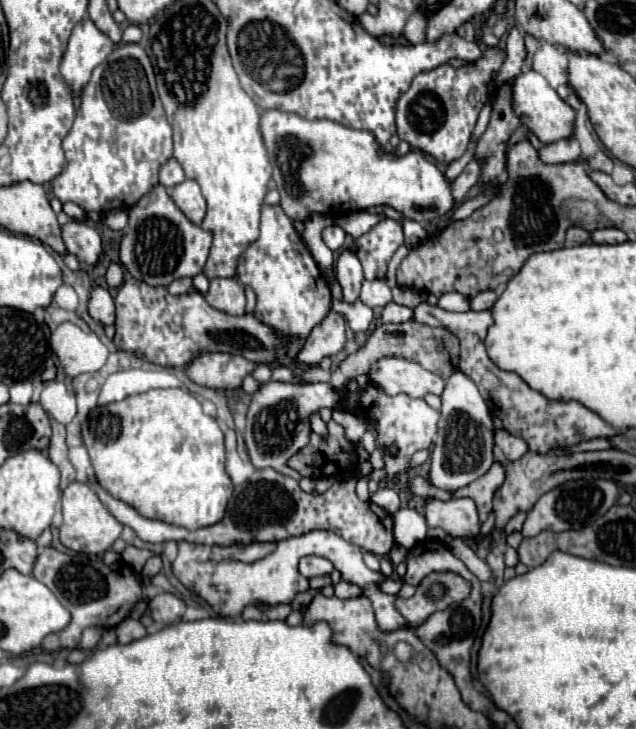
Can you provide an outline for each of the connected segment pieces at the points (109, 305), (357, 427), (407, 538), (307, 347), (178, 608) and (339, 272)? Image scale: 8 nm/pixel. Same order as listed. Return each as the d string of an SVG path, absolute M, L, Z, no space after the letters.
M97 287L91 293L91 301L89 301L89 315L103 323L103 325L113 325L115 323L115 303L113 297L109 295L107 289Z
M343 407L333 409L333 419L335 419L339 425L345 427L347 437L349 437L353 443L355 443L357 439L361 439L363 433L365 433L365 429L367 429L367 423L365 423L365 417L363 417L363 415L357 415L357 413L353 413L353 411L349 411L349 409L343 409Z
M399 509L393 513L393 537L405 549L413 549L419 541L427 537L427 523L415 509Z
M331 311L323 325L317 325L307 337L297 361L305 365L319 365L323 357L337 355L347 342L345 317Z
M159 593L155 595L151 601L149 601L149 609L147 613L157 621L157 623L163 623L163 625L171 625L175 621L179 621L185 613L185 603L171 595L171 593Z
M343 249L335 263L335 277L343 287L343 301L353 303L359 297L363 283L363 269L357 253L353 249Z

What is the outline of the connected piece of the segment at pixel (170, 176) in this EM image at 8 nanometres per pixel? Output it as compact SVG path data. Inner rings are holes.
M171 157L167 163L161 165L161 169L159 169L159 183L161 185L175 187L175 185L179 185L183 181L185 181L185 173L183 173L181 165L177 163L177 159Z

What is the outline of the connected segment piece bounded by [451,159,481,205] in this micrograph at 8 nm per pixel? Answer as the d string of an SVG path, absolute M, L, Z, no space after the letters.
M473 159L467 163L467 169L463 169L463 173L453 181L451 189L453 189L453 199L455 203L463 203L465 195L469 193L469 189L477 183L479 179L479 167L481 167L481 161L479 159Z

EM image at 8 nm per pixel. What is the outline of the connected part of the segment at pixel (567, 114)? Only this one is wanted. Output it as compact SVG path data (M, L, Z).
M529 69L527 73L519 73L513 79L513 111L517 113L521 123L525 123L527 129L537 135L541 143L553 143L563 137L571 137L573 133L573 109L557 95L555 89L549 87L545 77L533 69Z

